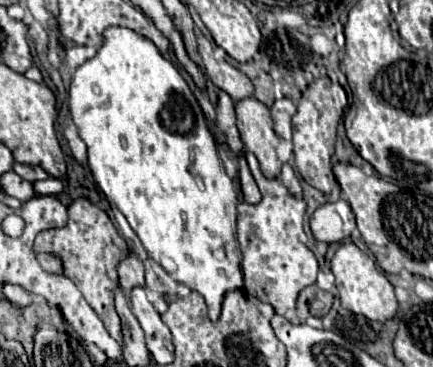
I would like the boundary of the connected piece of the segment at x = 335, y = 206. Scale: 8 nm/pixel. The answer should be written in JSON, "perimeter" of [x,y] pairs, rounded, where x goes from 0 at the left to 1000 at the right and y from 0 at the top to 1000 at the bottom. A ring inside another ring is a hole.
{"perimeter":[[[794,545],[741,559],[714,591],[714,613],[723,646],[746,662],[783,662],[801,651],[822,621],[811,564]]]}

